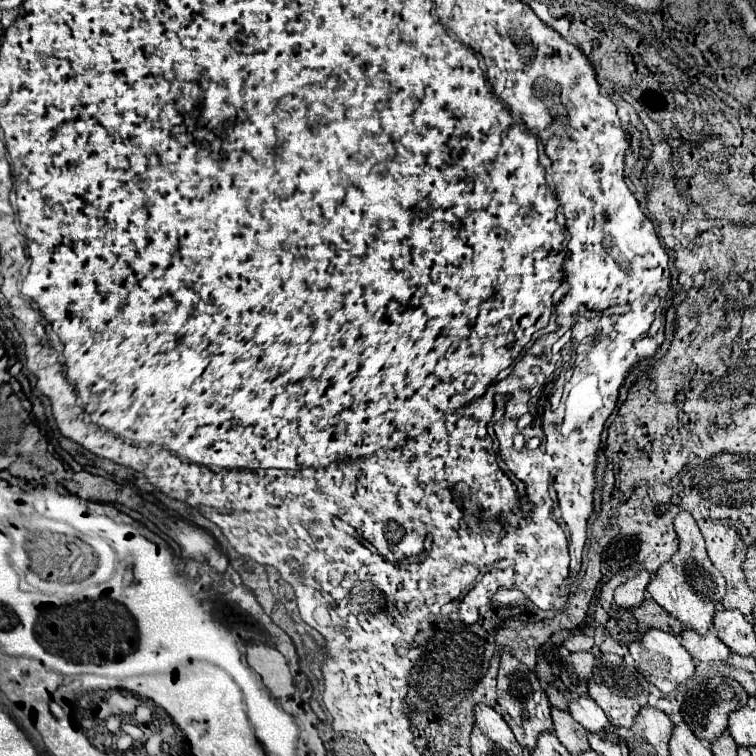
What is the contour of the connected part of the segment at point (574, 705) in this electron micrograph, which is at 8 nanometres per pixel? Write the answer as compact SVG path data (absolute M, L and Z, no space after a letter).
M575 696L569 702L569 714L589 732L601 732L609 724L603 710L589 696Z

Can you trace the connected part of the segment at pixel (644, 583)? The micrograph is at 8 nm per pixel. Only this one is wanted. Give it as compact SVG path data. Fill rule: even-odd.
M641 570L637 576L621 584L615 592L615 602L621 608L637 608L645 600L645 590L651 582L651 574L647 570Z

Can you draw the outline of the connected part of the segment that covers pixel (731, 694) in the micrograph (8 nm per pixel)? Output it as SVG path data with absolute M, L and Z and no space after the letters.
M715 676L711 680L705 680L701 684L695 684L687 690L685 694L685 702L681 708L681 716L683 720L691 726L693 734L703 740L703 742L715 742L725 730L727 730L727 720L729 714L743 708L747 704L747 692L733 680L733 678L725 678L725 676Z

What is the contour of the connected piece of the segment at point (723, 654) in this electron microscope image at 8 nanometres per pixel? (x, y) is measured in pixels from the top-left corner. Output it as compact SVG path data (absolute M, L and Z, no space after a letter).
M683 626L683 648L699 662L721 662L725 664L731 650L719 640L715 630L709 632L709 636L697 636L689 626Z

